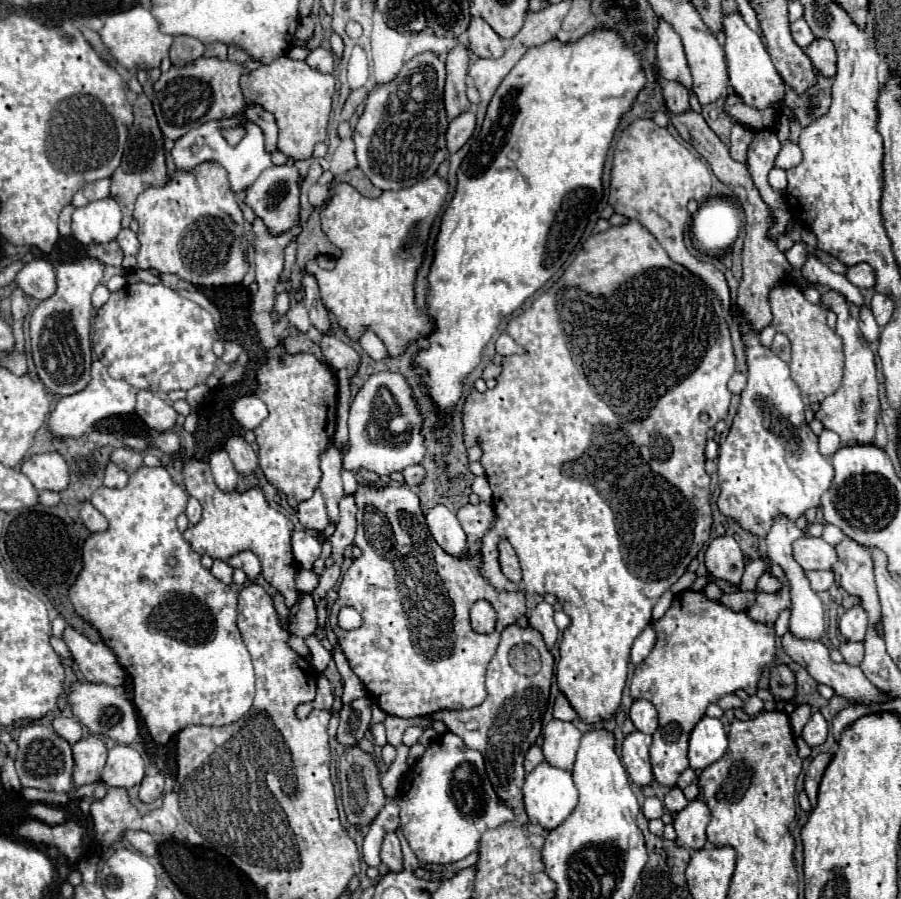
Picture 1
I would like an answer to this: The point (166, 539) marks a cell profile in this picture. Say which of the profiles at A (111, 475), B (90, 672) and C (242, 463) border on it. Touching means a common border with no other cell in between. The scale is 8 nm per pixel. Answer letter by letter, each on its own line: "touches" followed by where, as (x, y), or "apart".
A: touches (117, 488)
B: touches (114, 656)
C: apart

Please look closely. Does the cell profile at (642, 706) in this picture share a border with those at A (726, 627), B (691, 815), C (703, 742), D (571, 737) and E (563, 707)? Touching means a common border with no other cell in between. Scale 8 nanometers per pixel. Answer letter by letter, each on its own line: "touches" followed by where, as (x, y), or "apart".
A: touches (655, 710)
B: apart
C: apart
D: apart
E: apart

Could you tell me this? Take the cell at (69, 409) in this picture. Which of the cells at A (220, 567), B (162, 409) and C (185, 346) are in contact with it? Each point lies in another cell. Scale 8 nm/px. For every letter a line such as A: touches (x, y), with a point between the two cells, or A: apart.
A: apart
B: touches (135, 402)
C: touches (112, 376)

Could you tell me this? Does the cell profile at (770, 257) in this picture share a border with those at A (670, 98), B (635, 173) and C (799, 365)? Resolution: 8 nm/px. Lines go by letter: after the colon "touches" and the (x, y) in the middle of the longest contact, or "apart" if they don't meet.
A: touches (679, 113)
B: touches (704, 159)
C: touches (769, 301)

